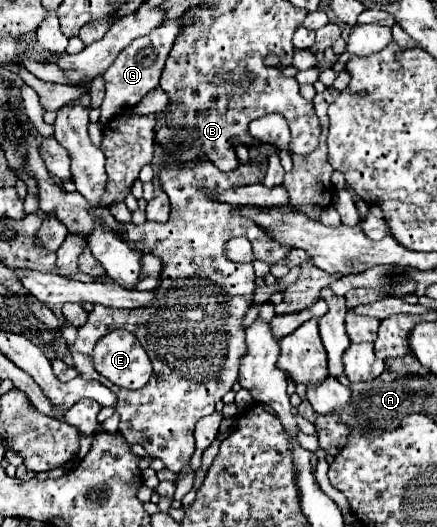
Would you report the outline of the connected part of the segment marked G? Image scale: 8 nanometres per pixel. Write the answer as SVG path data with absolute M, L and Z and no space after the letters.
M179 17L177 21L167 21L167 23L159 25L157 29L153 29L153 33L135 39L129 47L125 47L117 55L113 65L103 73L105 99L101 105L101 123L107 123L111 117L121 113L123 109L131 109L133 105L137 105L137 101L141 101L141 97L145 93L149 93L151 89L155 89L159 85L159 77L165 67L165 59L169 57L169 49L185 21L189 21L189 19Z

